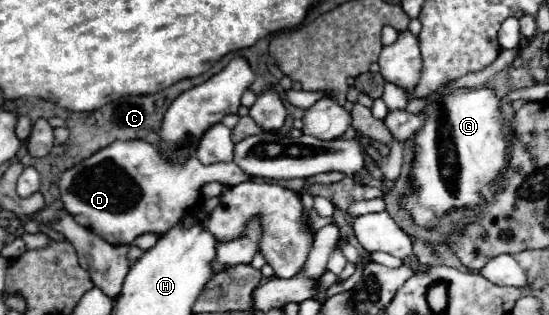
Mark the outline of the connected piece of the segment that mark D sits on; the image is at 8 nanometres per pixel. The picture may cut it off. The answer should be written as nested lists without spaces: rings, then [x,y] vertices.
[[[134,139],[134,141],[114,141],[108,147],[96,151],[88,159],[84,159],[80,165],[68,169],[60,177],[60,201],[64,203],[64,209],[74,217],[78,225],[84,229],[96,233],[104,241],[112,245],[128,245],[138,235],[144,233],[166,233],[170,227],[182,221],[200,201],[200,189],[210,183],[218,181],[224,185],[238,185],[242,181],[250,181],[252,175],[244,173],[236,163],[216,163],[216,165],[202,165],[196,157],[192,161],[186,161],[184,165],[172,165],[164,161],[164,155],[158,147]]]

